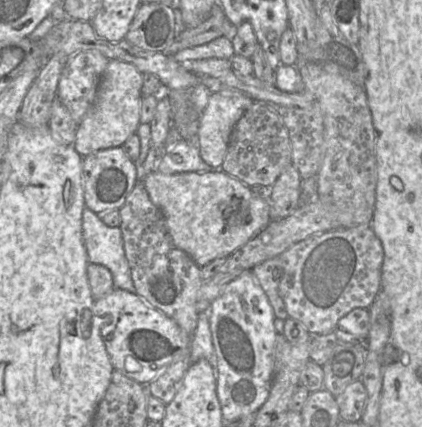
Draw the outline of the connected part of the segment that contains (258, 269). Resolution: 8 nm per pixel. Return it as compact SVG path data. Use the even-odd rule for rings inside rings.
M278 257L268 259L254 266L251 270L261 288L268 297L276 318L285 320L288 314L281 299L278 286L281 279L281 268Z

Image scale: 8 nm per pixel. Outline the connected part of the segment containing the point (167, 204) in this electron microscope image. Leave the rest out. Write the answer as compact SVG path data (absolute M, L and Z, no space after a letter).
M221 169L208 172L163 174L156 170L143 179L152 203L164 215L174 245L203 267L214 259L229 257L271 222L271 204L239 179Z

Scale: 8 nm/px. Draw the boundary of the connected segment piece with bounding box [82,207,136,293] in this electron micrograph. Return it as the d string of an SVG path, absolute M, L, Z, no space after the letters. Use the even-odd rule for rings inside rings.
M85 207L82 214L82 234L89 263L109 269L114 288L136 293L125 256L121 229L107 226L101 215Z

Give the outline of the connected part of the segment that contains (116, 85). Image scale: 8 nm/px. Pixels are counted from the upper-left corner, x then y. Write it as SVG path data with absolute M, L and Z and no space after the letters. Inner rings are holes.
M111 59L97 89L94 103L78 125L74 149L86 157L96 151L122 147L140 125L142 73L131 63Z

